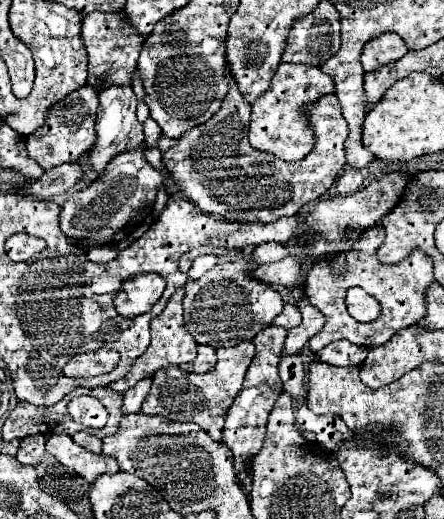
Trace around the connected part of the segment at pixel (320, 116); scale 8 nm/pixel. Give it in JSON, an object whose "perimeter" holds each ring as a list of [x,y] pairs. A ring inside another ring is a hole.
{"perimeter":[[[226,66],[228,94],[222,100],[222,108],[204,124],[186,132],[174,148],[170,148],[162,162],[182,188],[182,192],[208,214],[220,214],[226,220],[242,222],[274,222],[282,216],[298,214],[298,210],[324,194],[340,170],[344,168],[344,140],[348,136],[348,124],[342,116],[342,106],[336,96],[322,96],[322,100],[310,104],[306,118],[314,128],[314,148],[310,156],[298,162],[286,162],[273,154],[254,149],[248,140],[248,127],[252,108],[240,96],[236,80]]]}

